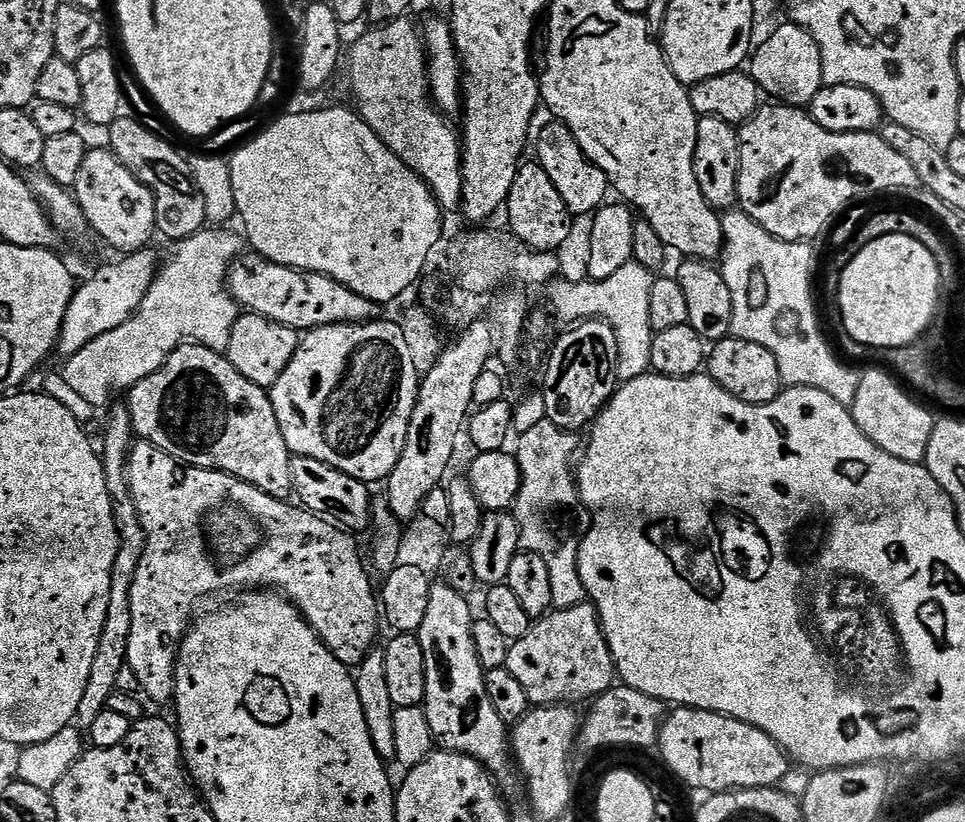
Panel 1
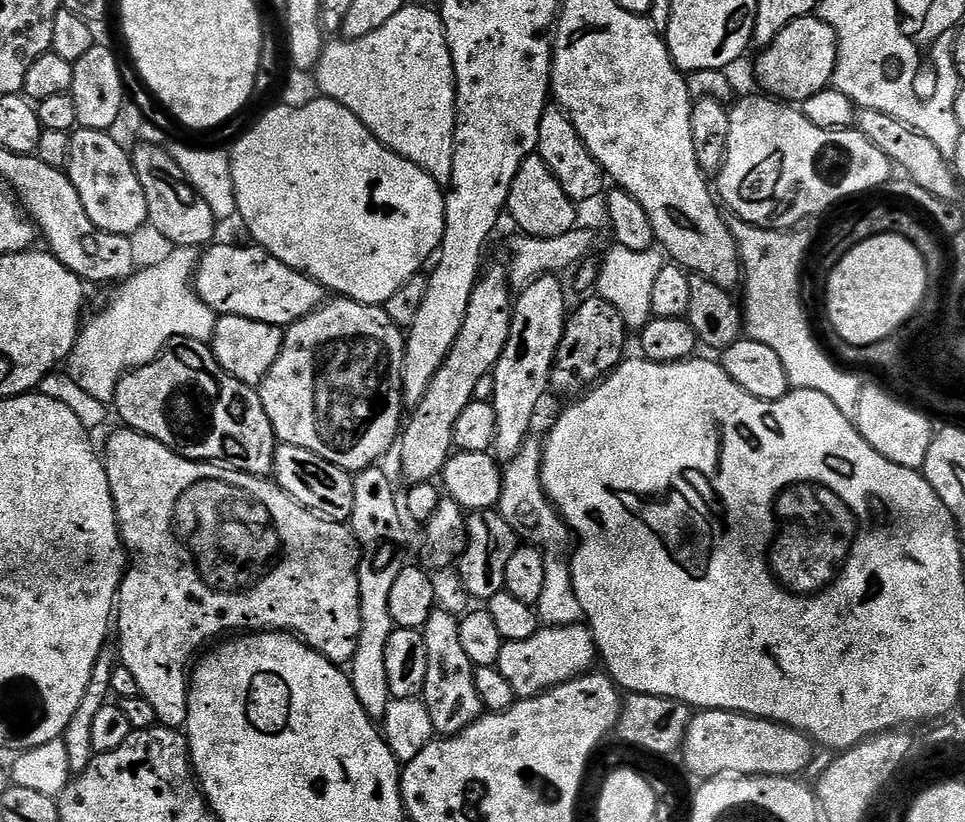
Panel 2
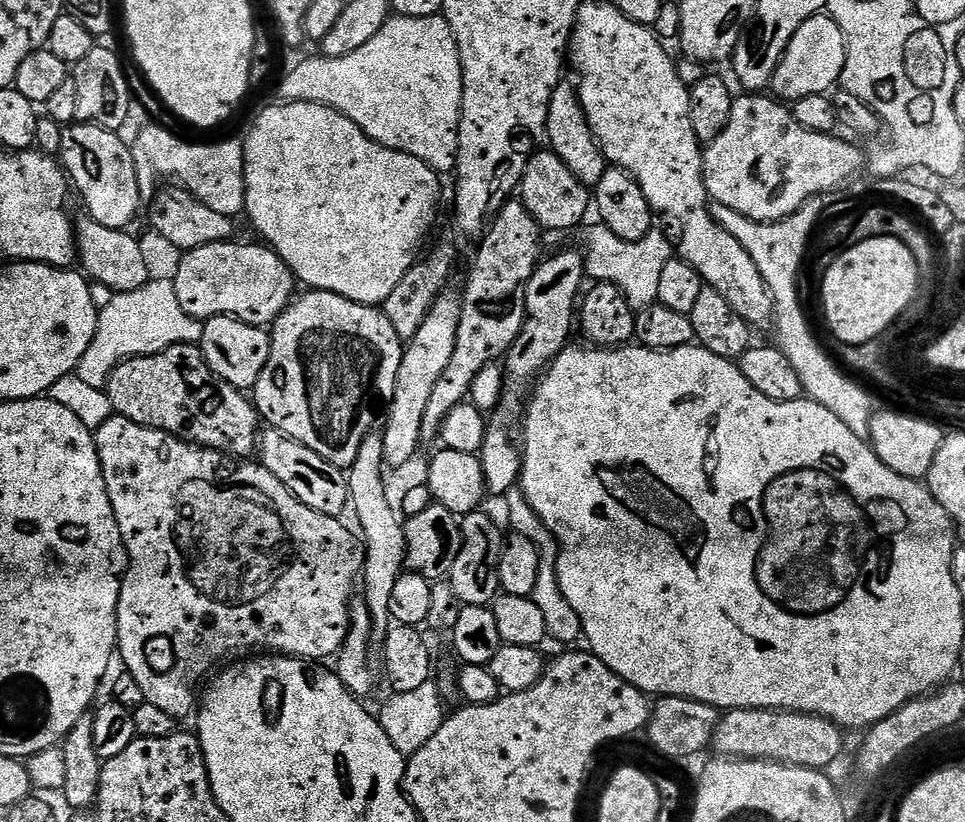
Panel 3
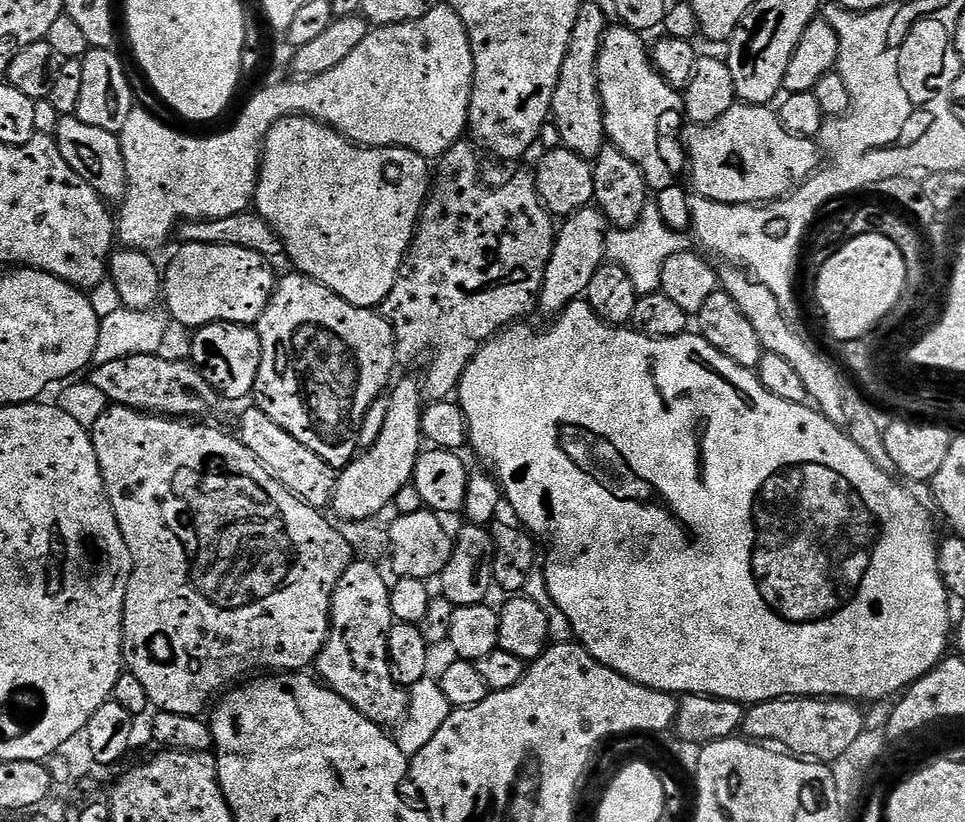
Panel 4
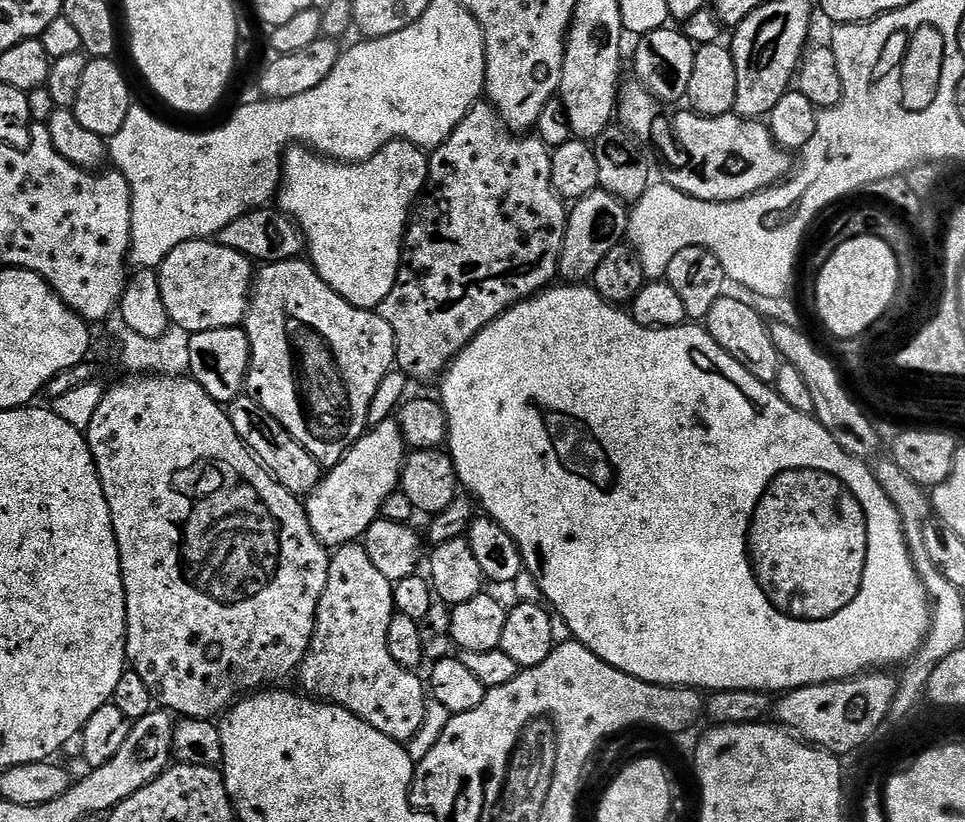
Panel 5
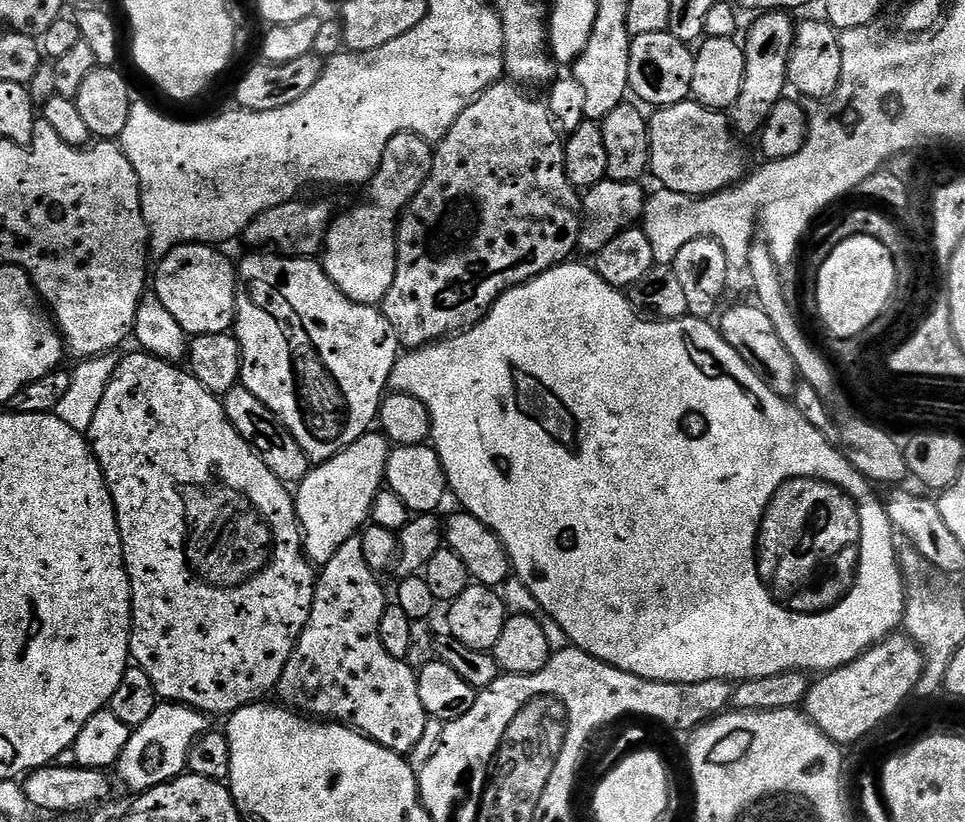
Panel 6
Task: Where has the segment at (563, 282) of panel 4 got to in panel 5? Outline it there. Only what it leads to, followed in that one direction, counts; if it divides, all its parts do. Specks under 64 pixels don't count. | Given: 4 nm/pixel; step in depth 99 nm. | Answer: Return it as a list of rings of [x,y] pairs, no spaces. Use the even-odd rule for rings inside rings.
[[[603,190],[591,192],[575,201],[568,213],[568,225],[562,242],[559,279],[570,284],[591,281],[602,258],[606,258],[606,254],[610,254],[610,250],[614,250],[627,237],[629,215],[629,205]]]

